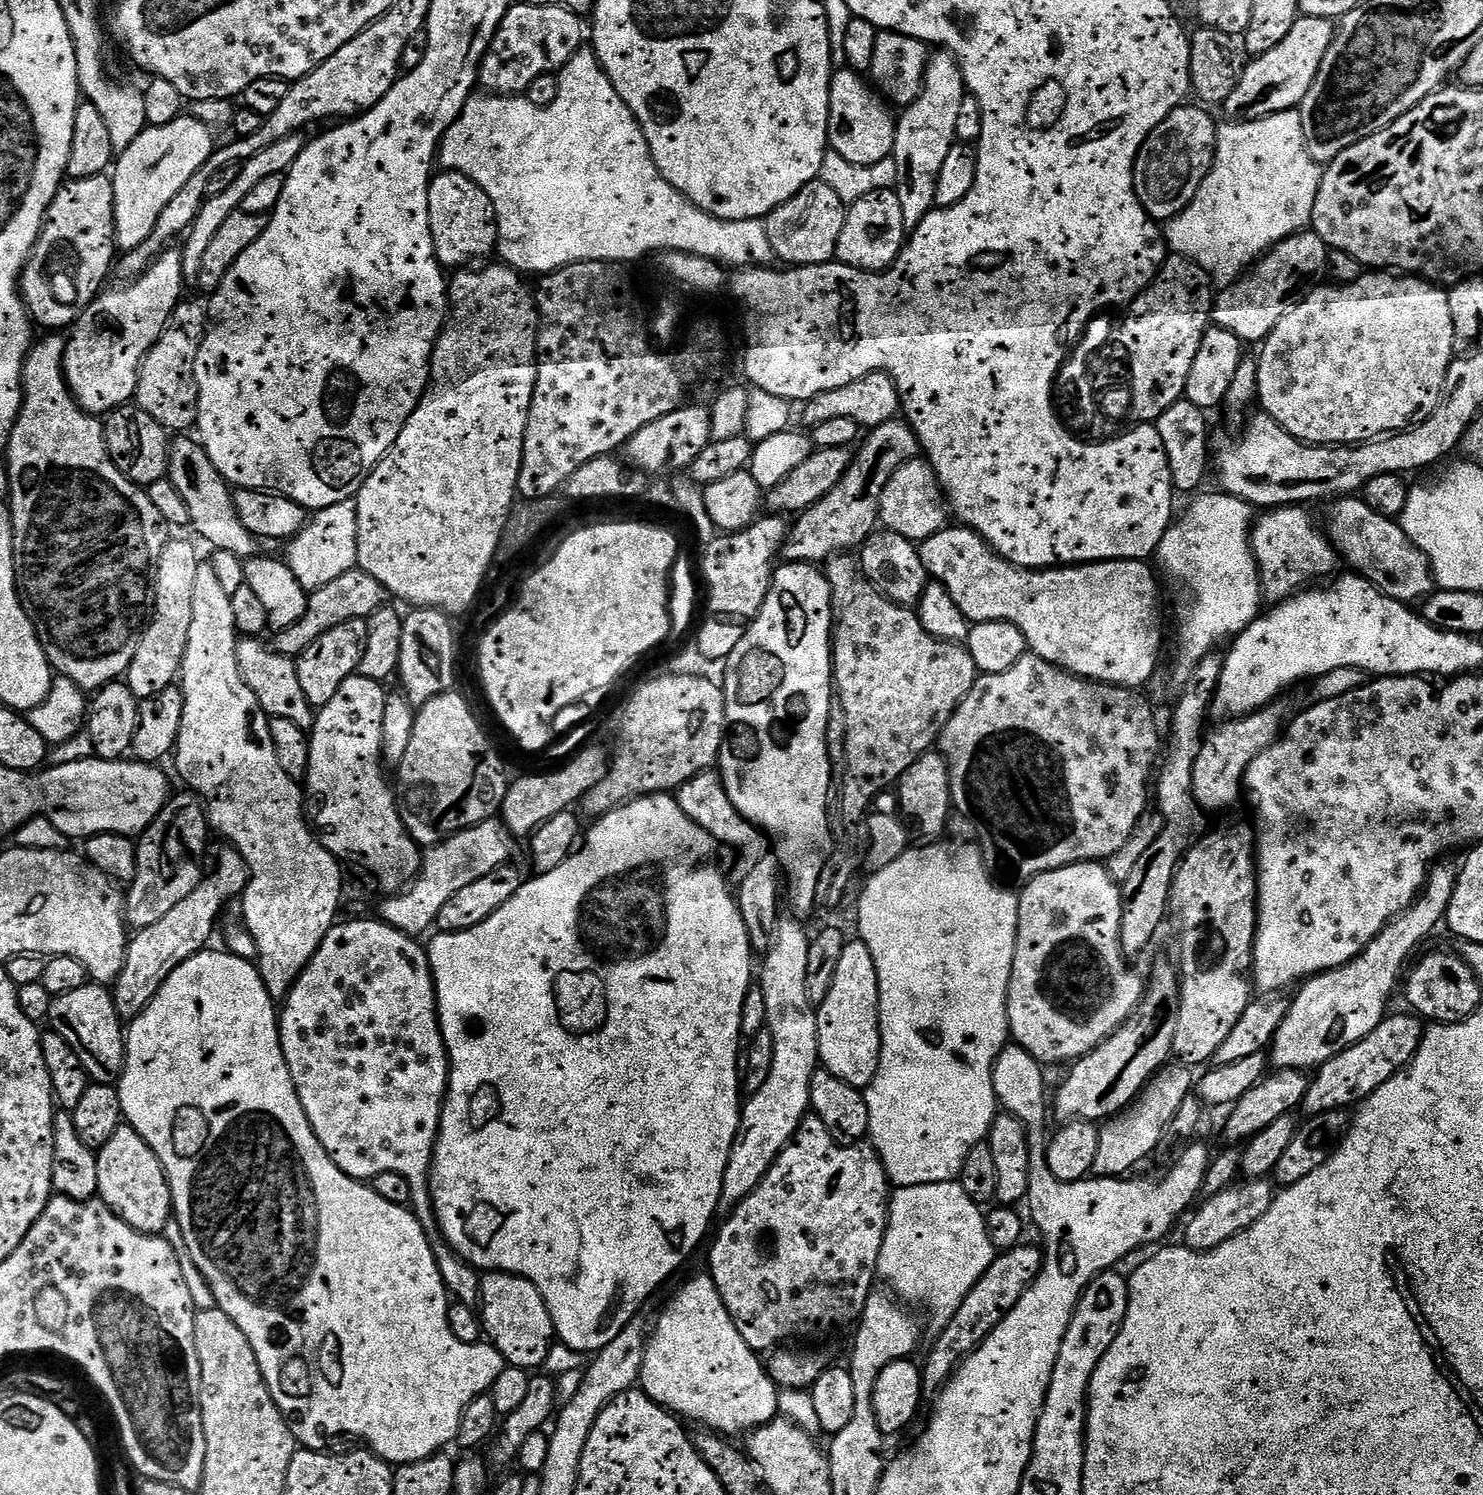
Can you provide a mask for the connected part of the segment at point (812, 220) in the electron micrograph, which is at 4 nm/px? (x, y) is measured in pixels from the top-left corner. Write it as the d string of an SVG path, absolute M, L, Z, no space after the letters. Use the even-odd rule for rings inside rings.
M817 178L802 186L802 190L794 194L794 198L782 202L782 206L775 208L769 216L763 217L763 221L777 261L785 260L785 265L788 266L831 264L836 260L838 238L842 238L842 226L846 222L846 205L842 198L838 198L838 194L834 194L834 190L830 190L830 186L826 186Z

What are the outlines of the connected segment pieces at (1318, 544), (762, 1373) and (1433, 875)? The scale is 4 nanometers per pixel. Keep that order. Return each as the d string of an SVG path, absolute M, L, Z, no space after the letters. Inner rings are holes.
M1304 506L1277 508L1255 523L1252 532L1252 553L1260 570L1260 587L1265 601L1283 602L1301 590L1324 582L1338 565L1338 553L1323 527L1316 525L1314 517Z
M708 1274L696 1276L693 1280L686 1281L681 1286L680 1293L669 1302L668 1309L661 1314L660 1321L656 1324L656 1333L651 1333L648 1347L644 1349L644 1365L640 1371L638 1384L642 1391L656 1404L660 1405L661 1408L668 1409L669 1412L675 1414L677 1417L683 1418L685 1421L697 1420L698 1423L704 1424L700 1426L708 1430L715 1430L720 1434L729 1434L728 1432L747 1434L753 1428L761 1428L763 1424L769 1424L771 1420L777 1419L779 1413L780 1392L778 1391L777 1384L768 1377L765 1361L757 1353L752 1351L752 1347L742 1338L742 1334L738 1334L738 1330L734 1326L734 1322L722 1302L722 1298L718 1294L718 1286L712 1281L711 1275Z
M1444 863L1435 865L1429 873L1424 891L1416 901L1403 915L1388 924L1364 953L1341 968L1322 972L1299 985L1295 993L1297 996L1291 998L1284 1021L1271 1041L1270 1053L1277 1069L1317 1069L1348 1047L1359 1043L1383 1023L1389 1011L1388 999L1396 983L1399 980L1401 983L1409 967L1408 959L1415 954L1419 944L1431 938L1432 931L1439 924L1441 927L1445 923L1458 868L1457 865Z

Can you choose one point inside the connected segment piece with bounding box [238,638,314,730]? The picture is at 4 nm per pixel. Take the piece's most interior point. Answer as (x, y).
(273, 677)

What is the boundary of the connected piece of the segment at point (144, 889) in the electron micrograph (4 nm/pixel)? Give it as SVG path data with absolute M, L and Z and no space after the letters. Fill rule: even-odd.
M203 807L196 812L184 812L184 816L175 810L165 810L156 815L151 828L139 837L136 876L127 885L128 892L126 888L124 896L124 919L129 929L154 926L154 922L159 922L169 910L174 910L174 906L178 906L186 894L194 894L210 864L210 860L207 860L208 840L200 833L210 828L205 816Z

